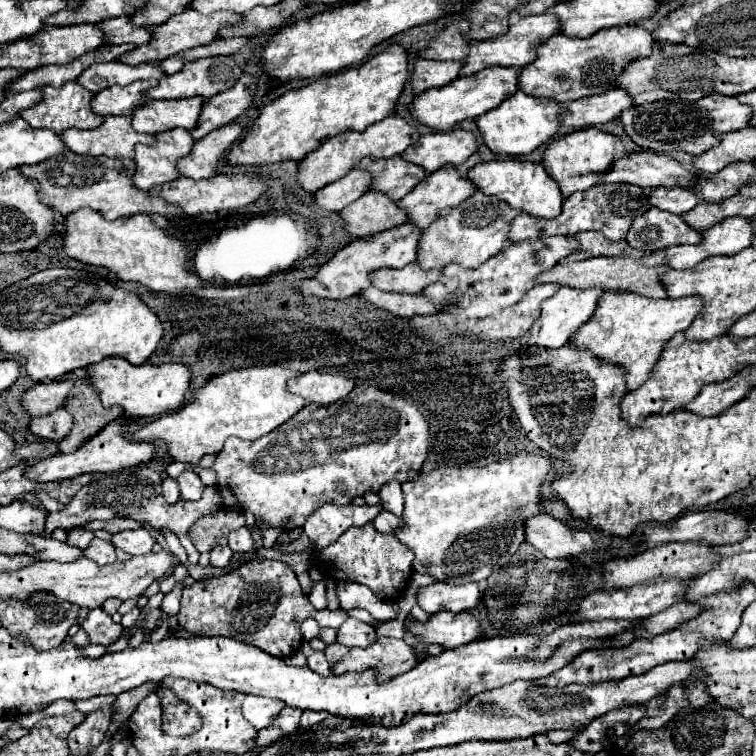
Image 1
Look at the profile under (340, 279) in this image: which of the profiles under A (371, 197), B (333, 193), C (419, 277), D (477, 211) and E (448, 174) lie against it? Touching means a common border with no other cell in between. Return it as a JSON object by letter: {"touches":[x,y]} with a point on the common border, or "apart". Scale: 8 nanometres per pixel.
{"A":{"touches":[380,232]},"B":"apart","C":{"touches":[387,267]},"D":{"touches":[417,246]},"E":{"touches":[415,226]}}

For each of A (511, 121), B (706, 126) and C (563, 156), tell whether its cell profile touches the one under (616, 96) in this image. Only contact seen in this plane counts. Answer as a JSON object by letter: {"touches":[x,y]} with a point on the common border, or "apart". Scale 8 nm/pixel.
{"A":{"touches":[562,113]},"B":{"touches":[624,109]},"C":{"touches":[585,127]}}

